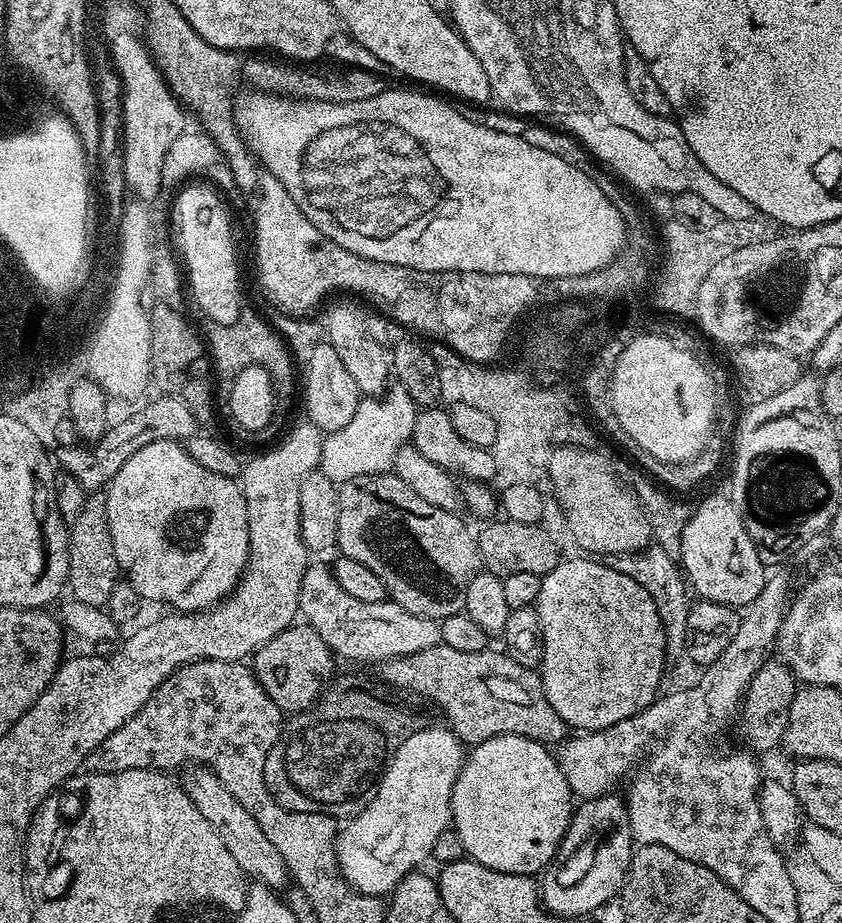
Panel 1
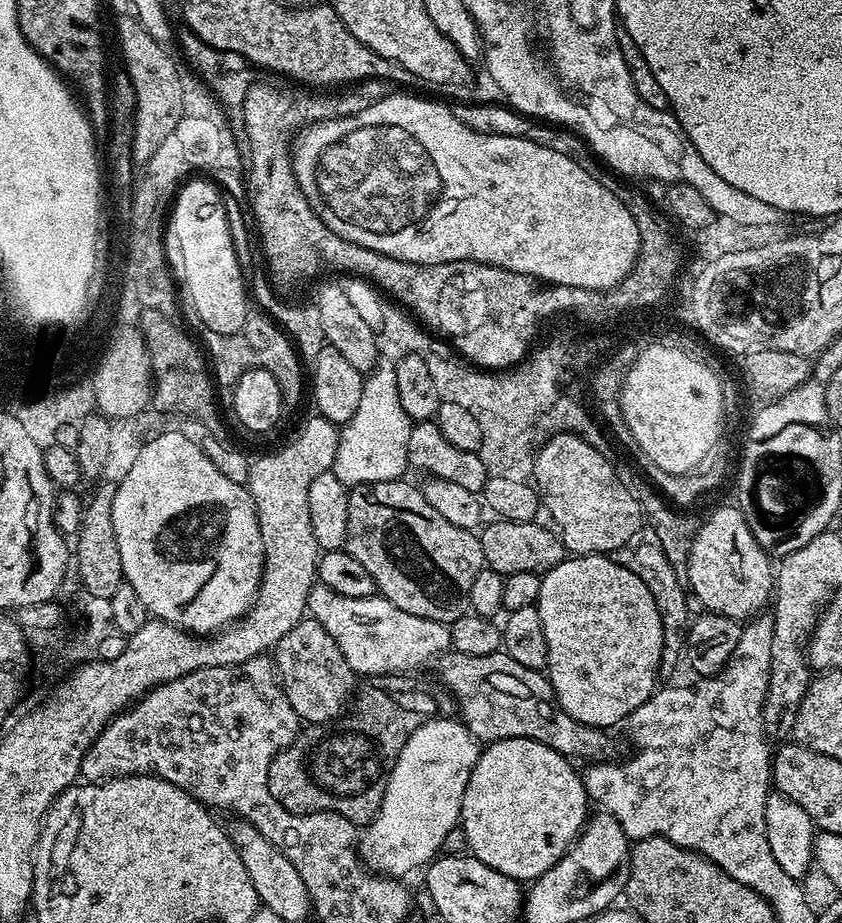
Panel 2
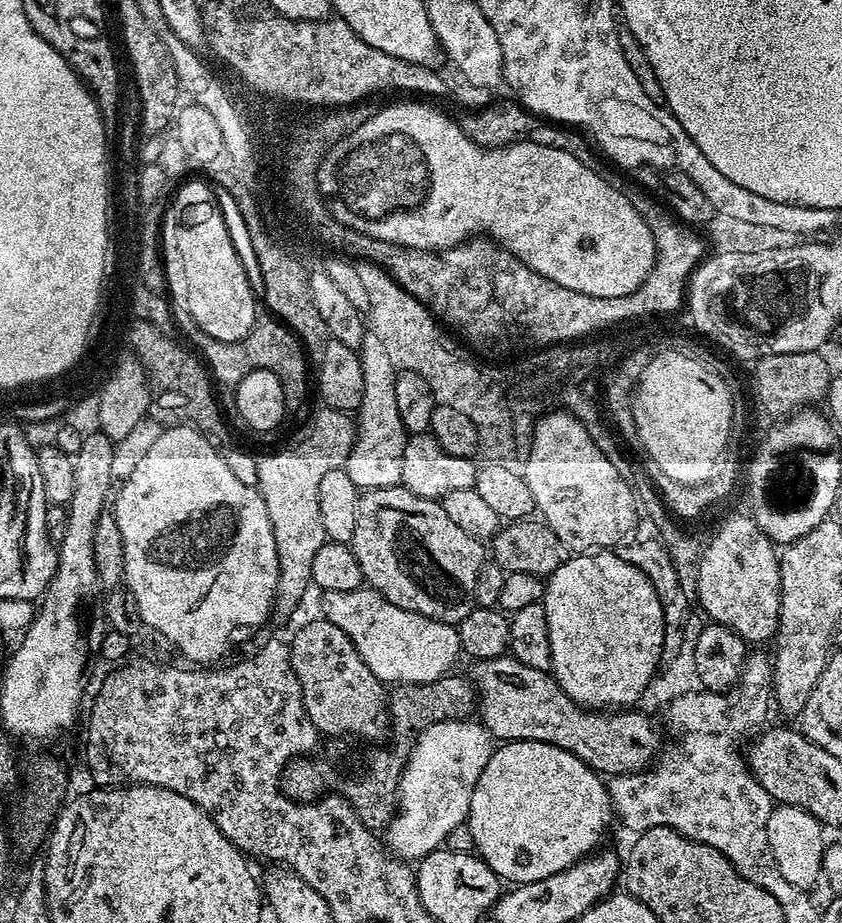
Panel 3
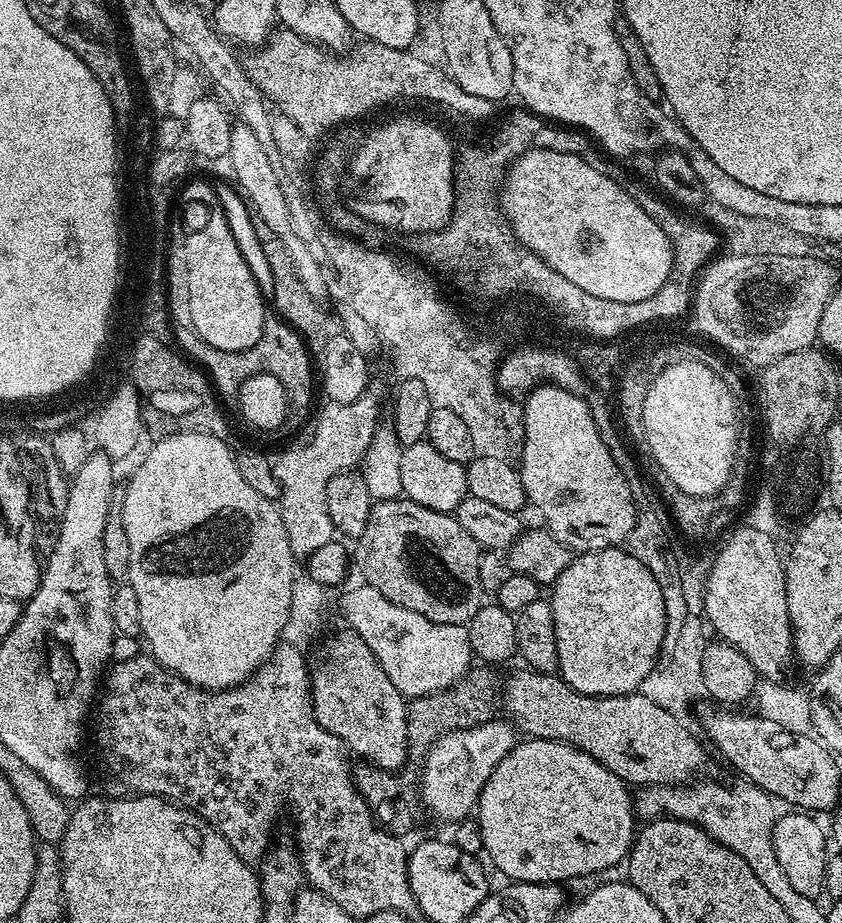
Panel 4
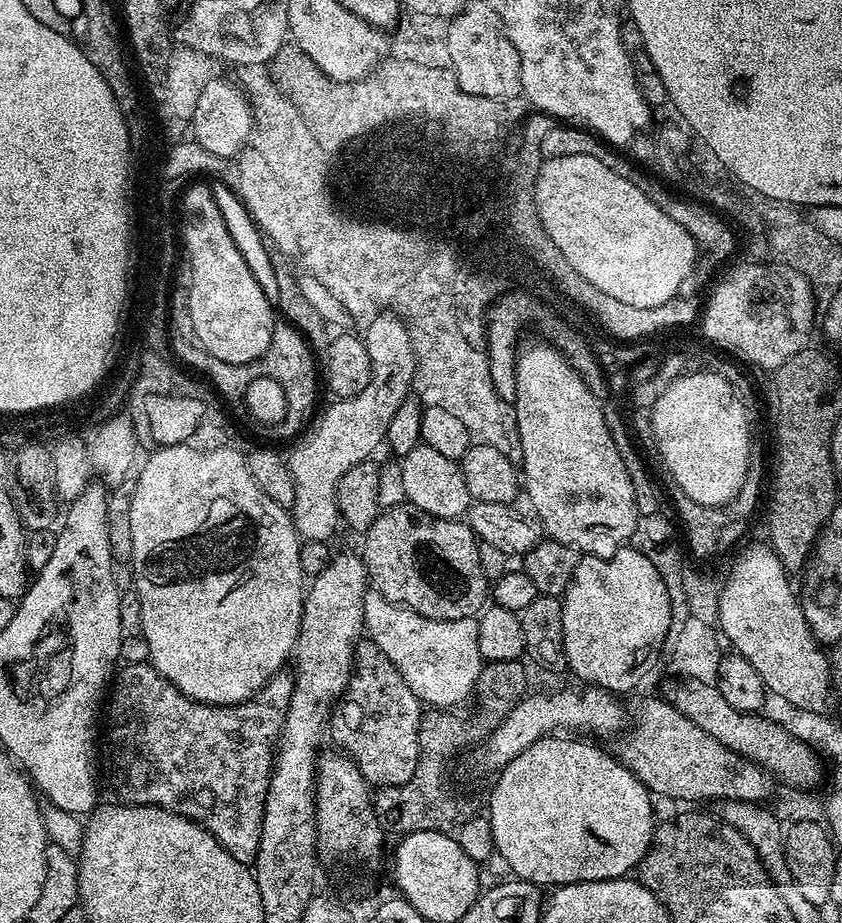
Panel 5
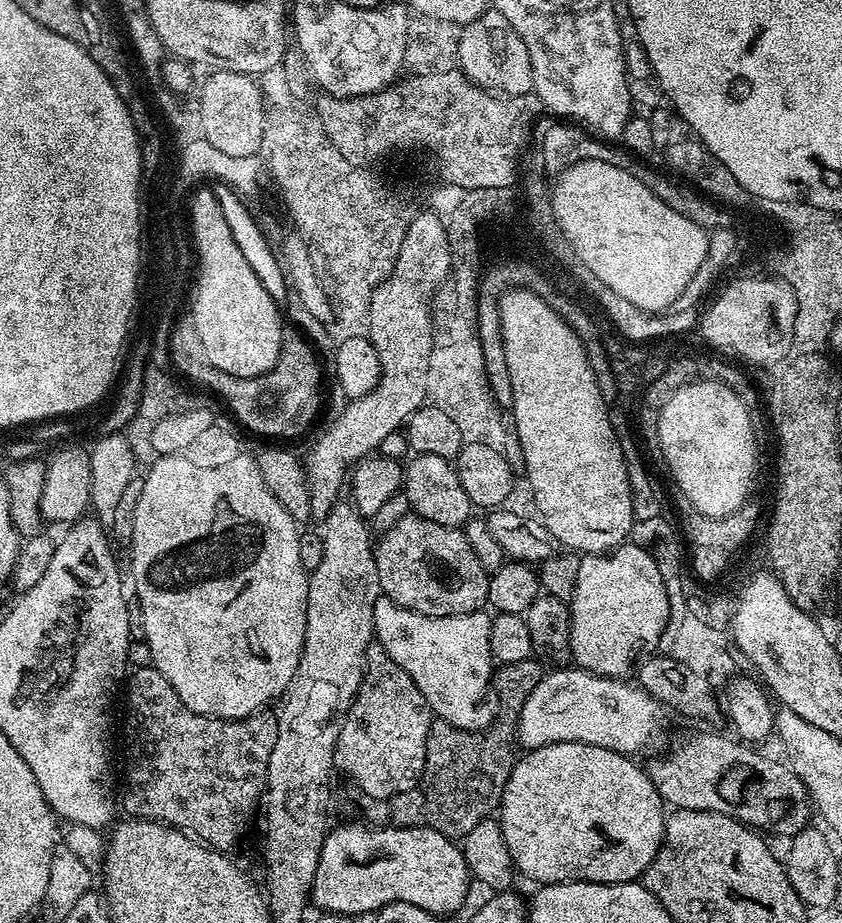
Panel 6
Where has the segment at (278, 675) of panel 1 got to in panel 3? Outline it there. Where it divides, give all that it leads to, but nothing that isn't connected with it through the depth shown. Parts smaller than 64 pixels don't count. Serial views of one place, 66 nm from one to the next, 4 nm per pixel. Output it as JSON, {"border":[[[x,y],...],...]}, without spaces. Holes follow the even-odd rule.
{"border":[[[317,618],[309,622],[305,628],[300,628],[296,632],[296,637],[291,637],[292,665],[294,674],[304,691],[304,709],[314,722],[317,733],[324,732],[328,738],[340,738],[336,736],[361,736],[364,742],[380,742],[389,735],[390,732],[390,700],[386,695],[385,685],[381,684],[378,678],[374,678],[370,666],[362,662],[354,642],[334,626],[334,622],[323,618]]]}

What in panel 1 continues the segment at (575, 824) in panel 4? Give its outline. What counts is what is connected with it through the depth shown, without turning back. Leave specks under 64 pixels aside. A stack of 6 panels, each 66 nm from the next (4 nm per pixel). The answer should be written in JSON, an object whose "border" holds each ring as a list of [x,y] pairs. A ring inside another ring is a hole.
{"border":[[[508,732],[505,736],[495,736],[486,742],[475,745],[465,755],[464,764],[460,768],[458,778],[454,782],[451,827],[456,829],[458,838],[462,838],[462,846],[464,847],[465,853],[482,866],[486,866],[495,872],[535,877],[537,874],[543,873],[544,869],[551,864],[552,859],[556,857],[556,851],[560,849],[560,843],[563,842],[564,835],[568,832],[568,825],[572,823],[573,811],[574,797],[570,786],[566,782],[566,774],[562,774],[562,770],[558,766],[555,755],[550,751],[549,745],[541,744],[539,740],[531,740],[525,736],[516,736],[512,732]]]}

